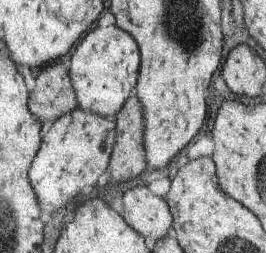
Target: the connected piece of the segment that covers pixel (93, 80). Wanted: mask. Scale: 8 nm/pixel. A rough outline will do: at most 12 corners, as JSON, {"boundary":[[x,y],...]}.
{"boundary":[[93,29],[70,57],[81,109],[115,117],[135,93],[138,41]]}

